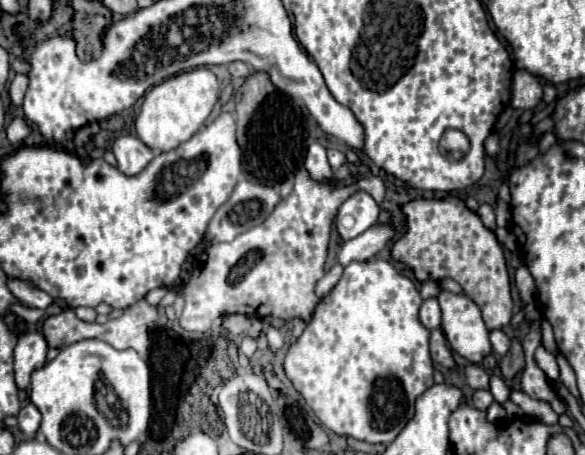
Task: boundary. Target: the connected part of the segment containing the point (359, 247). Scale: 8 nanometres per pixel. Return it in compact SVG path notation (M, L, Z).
M374 225L366 229L358 239L350 239L350 243L344 243L338 253L338 261L346 267L350 261L368 261L372 259L378 251L384 249L388 241L392 241L396 235L394 225Z

